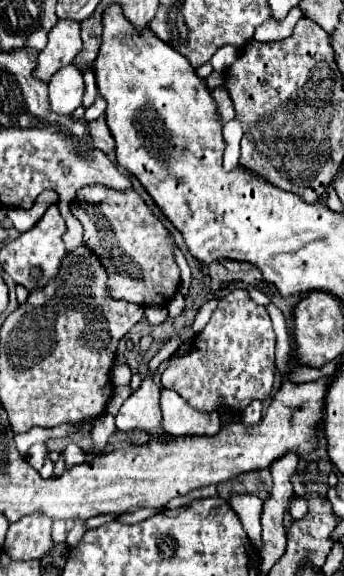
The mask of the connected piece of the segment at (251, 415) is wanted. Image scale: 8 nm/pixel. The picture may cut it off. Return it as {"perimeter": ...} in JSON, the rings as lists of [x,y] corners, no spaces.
{"perimeter":[[[253,401],[253,403],[245,409],[241,421],[243,421],[245,425],[253,425],[257,419],[261,419],[261,403],[259,403],[259,401]]]}

